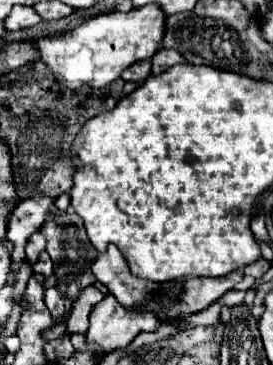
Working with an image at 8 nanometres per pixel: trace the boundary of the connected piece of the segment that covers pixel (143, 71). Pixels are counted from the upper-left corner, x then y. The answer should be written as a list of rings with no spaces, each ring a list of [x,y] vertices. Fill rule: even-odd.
[[[140,60],[140,62],[136,62],[136,64],[132,64],[132,68],[128,68],[128,70],[124,70],[122,72],[122,80],[124,82],[142,82],[142,80],[146,80],[150,76],[150,60]]]

